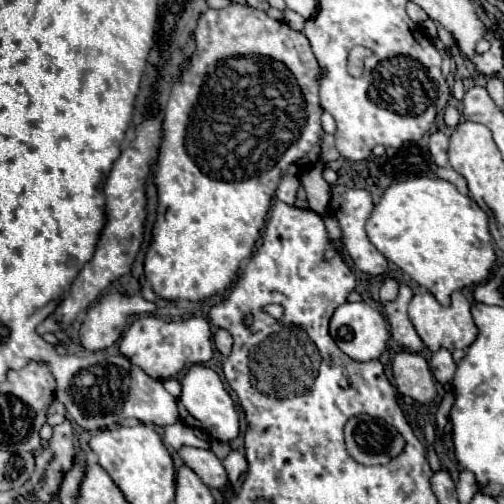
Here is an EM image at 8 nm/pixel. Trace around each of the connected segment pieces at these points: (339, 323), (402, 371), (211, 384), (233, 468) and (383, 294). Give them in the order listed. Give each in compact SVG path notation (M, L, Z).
M345 302L345 304L341 304L331 318L329 332L335 338L337 346L357 362L367 362L367 360L379 358L390 338L389 326L387 326L385 318L381 316L381 312L377 308L371 308L365 302L355 302L355 304Z
M399 352L393 358L393 380L403 396L411 396L423 404L435 398L433 374L421 354Z
M193 364L181 380L181 398L179 400L187 408L187 412L197 421L194 428L205 430L209 434L209 438L219 440L219 442L229 442L229 440L237 438L239 414L235 410L235 404L233 404L229 392L225 390L225 386L215 370L203 366L203 364Z
M231 450L229 456L223 460L223 466L225 466L227 474L229 474L230 484L239 486L239 478L241 478L241 474L245 474L245 470L247 470L247 460L245 460L245 456L243 456L241 452L237 452L237 450Z
M387 278L387 280L381 284L381 290L379 290L381 302L383 302L383 304L385 304L385 302L391 302L391 300L397 298L397 294L399 294L399 282L397 282L395 278Z

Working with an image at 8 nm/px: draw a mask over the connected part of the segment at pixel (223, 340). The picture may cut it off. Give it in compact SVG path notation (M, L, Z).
M217 328L217 332L215 332L213 340L215 340L215 346L217 346L217 350L219 350L223 356L227 356L227 354L231 352L231 344L233 344L233 338L231 338L229 330Z

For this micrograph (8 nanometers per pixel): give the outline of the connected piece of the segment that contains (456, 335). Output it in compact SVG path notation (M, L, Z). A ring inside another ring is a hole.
M429 292L417 294L409 304L409 316L419 338L431 352L437 352L439 348L447 348L449 352L453 352L455 348L469 348L477 338L477 326L471 316L471 304L463 292L453 292L449 306L439 304Z

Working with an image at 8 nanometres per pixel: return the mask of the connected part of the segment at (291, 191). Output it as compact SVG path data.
M283 176L283 180L279 182L279 188L277 188L277 200L293 206L297 188L299 188L299 178L297 176Z

